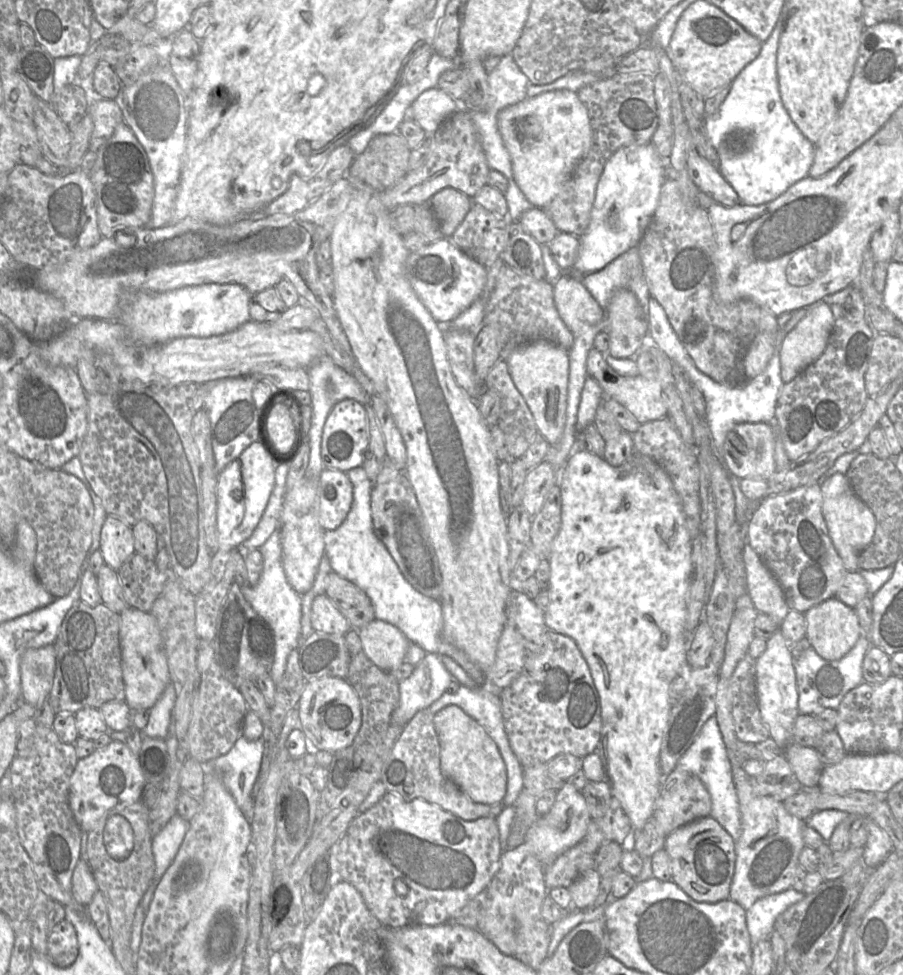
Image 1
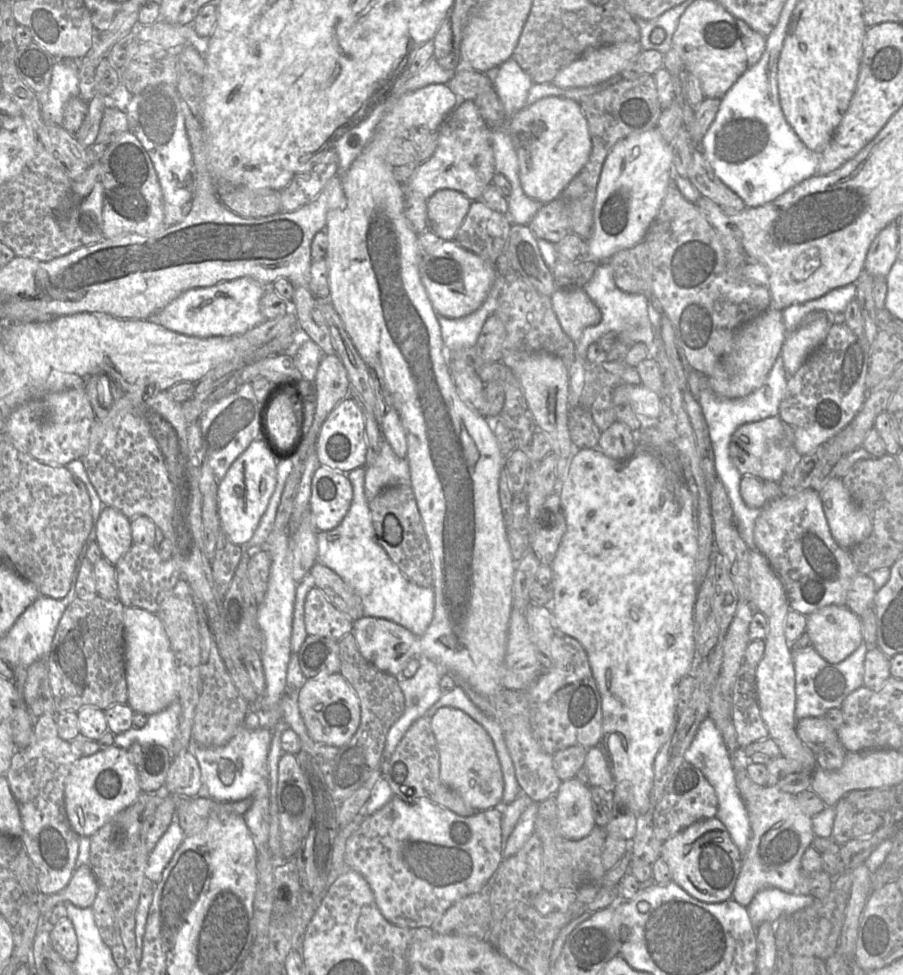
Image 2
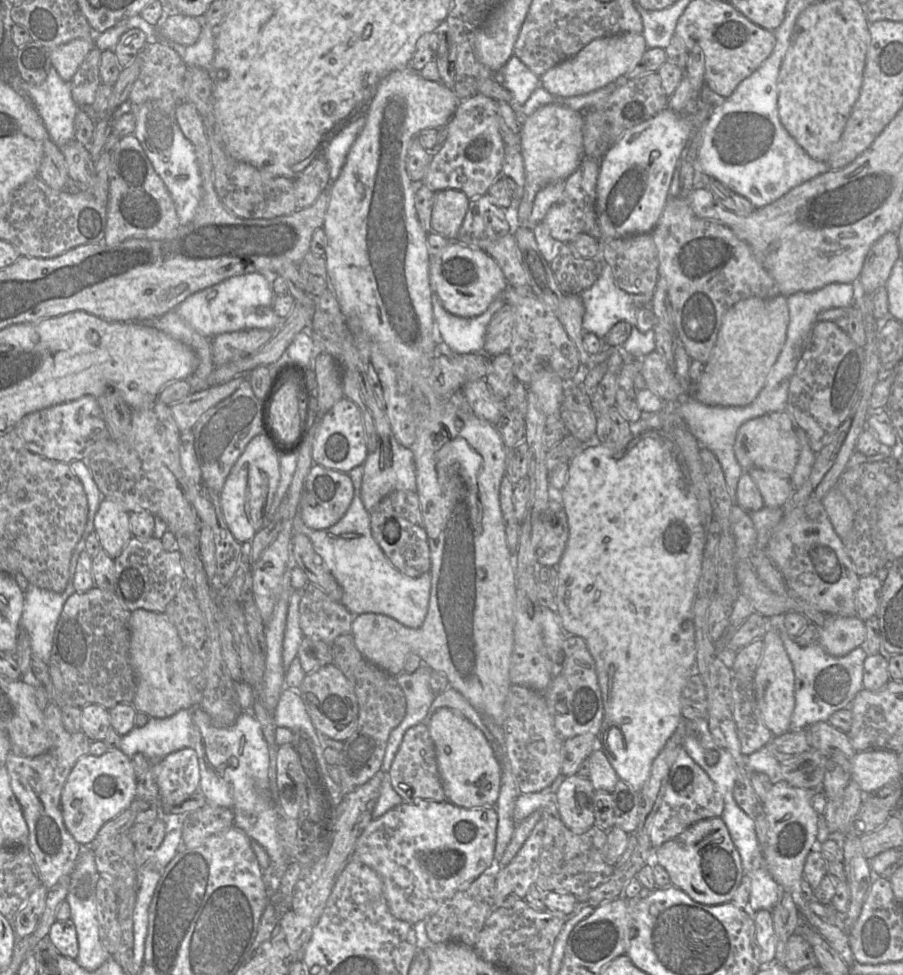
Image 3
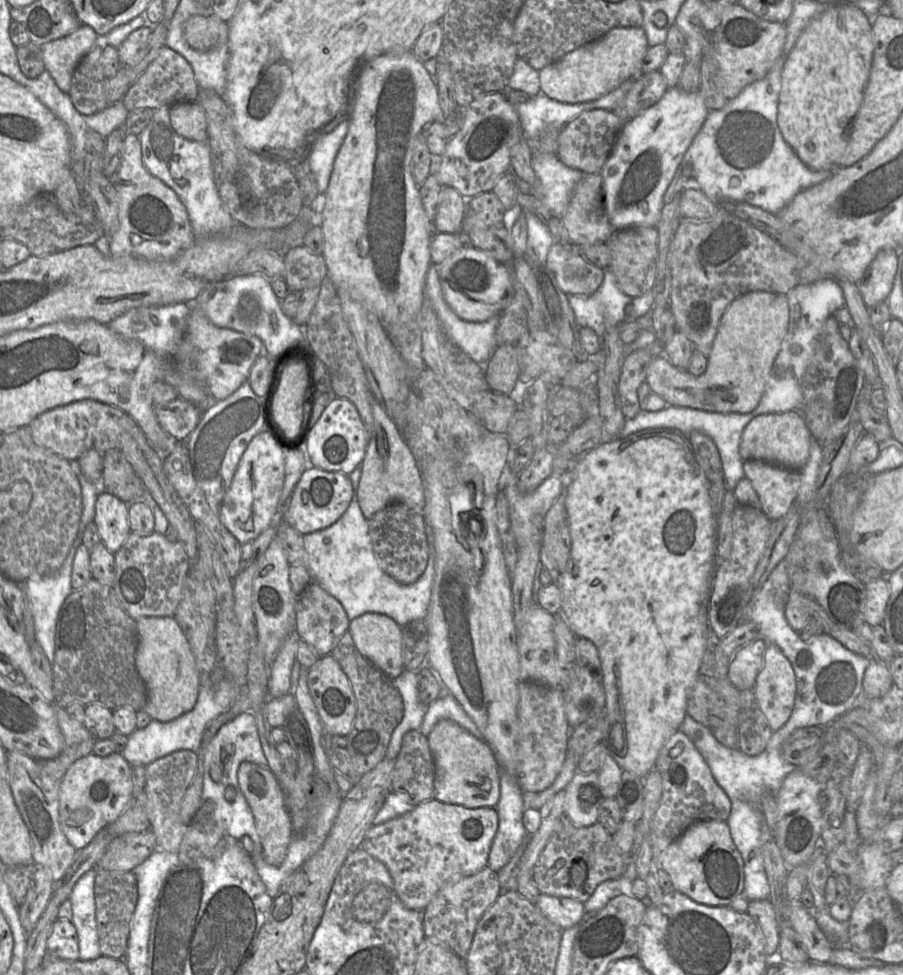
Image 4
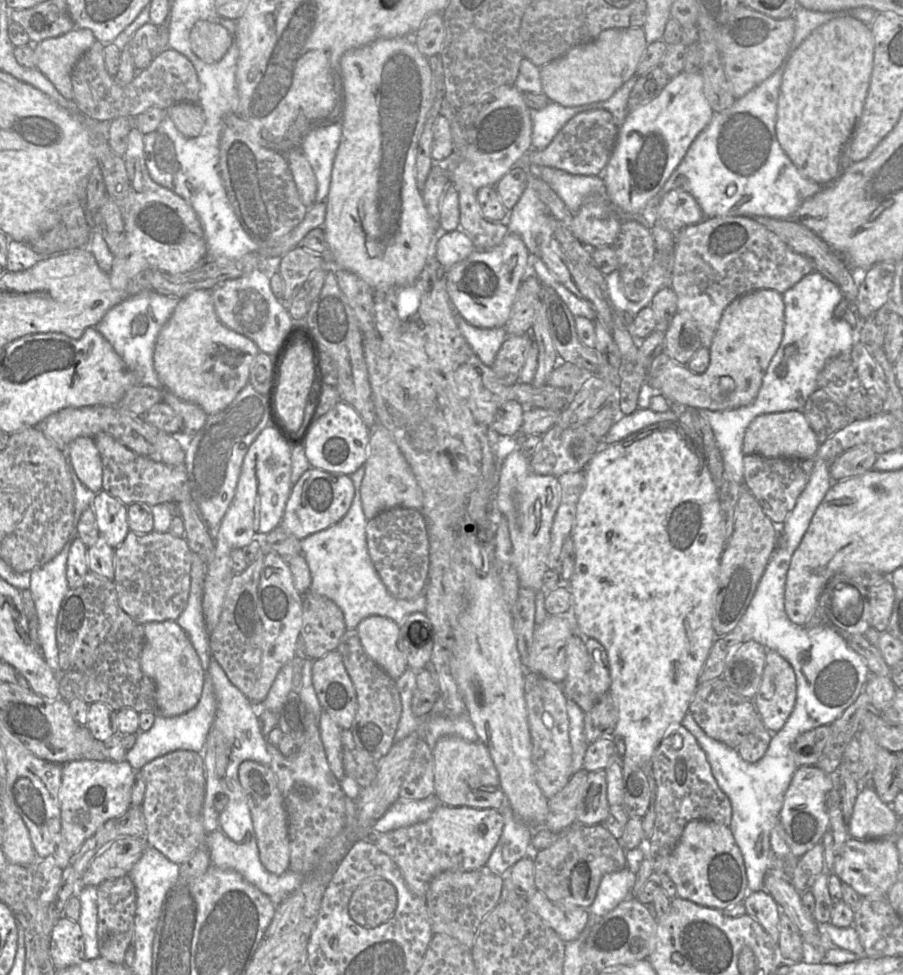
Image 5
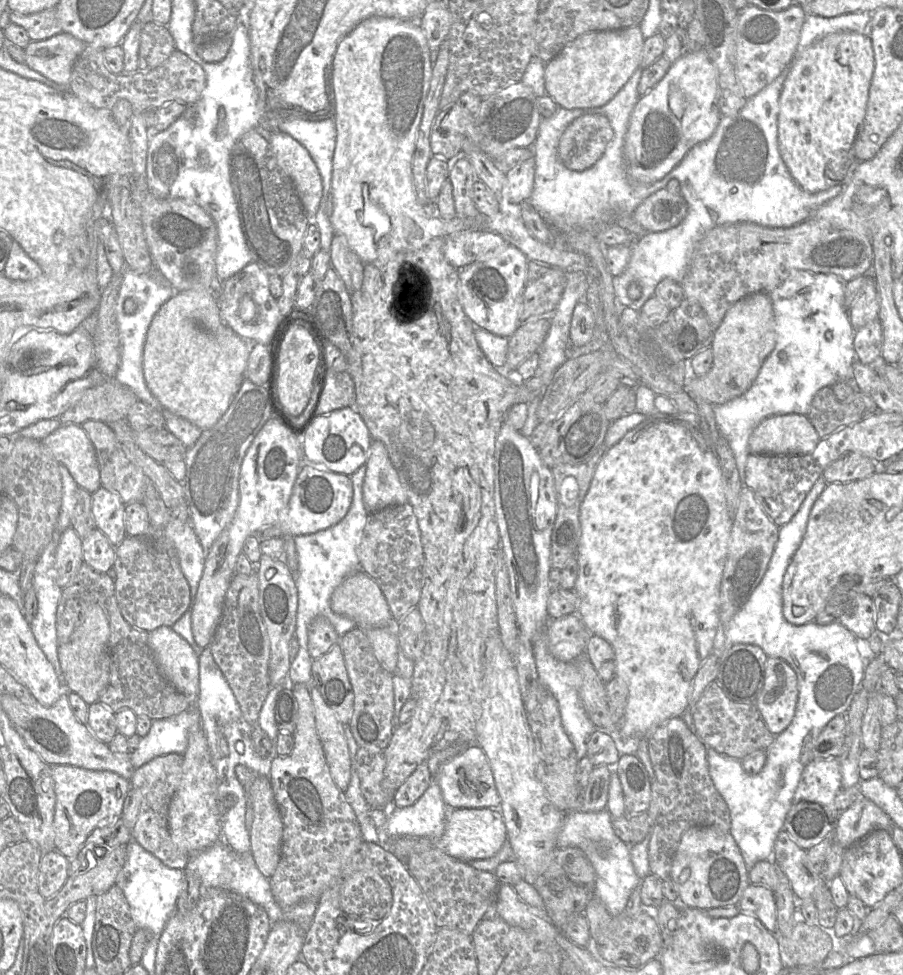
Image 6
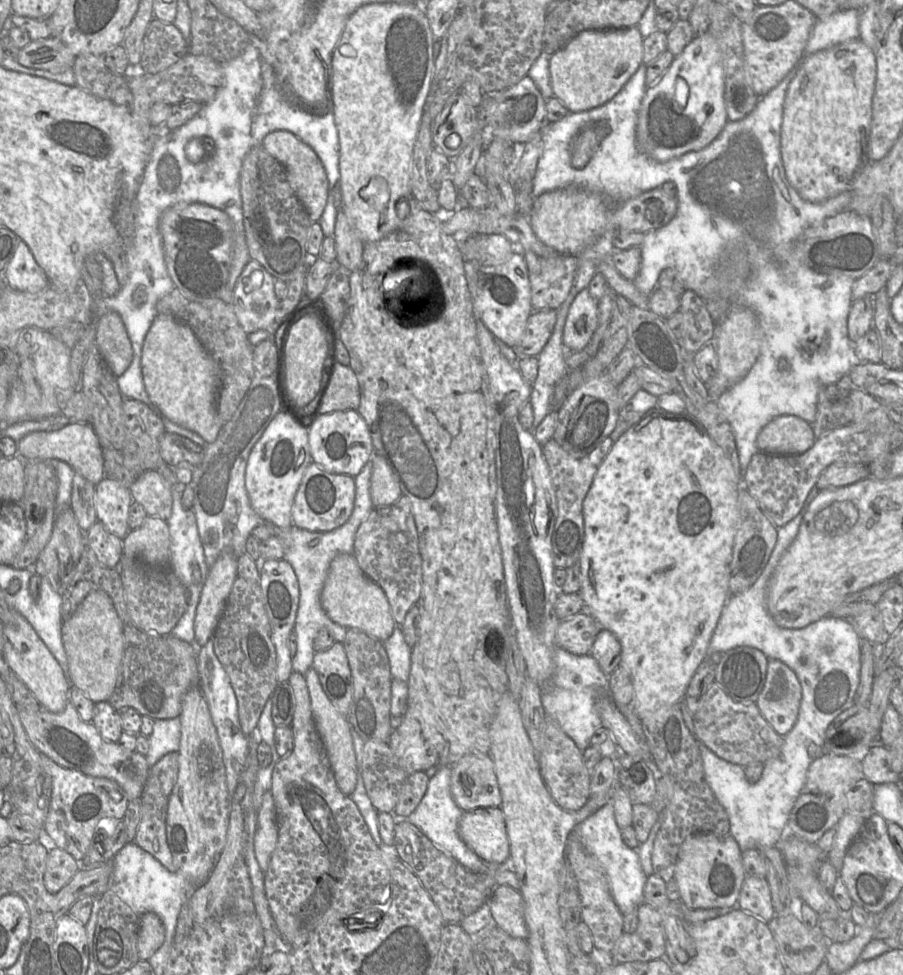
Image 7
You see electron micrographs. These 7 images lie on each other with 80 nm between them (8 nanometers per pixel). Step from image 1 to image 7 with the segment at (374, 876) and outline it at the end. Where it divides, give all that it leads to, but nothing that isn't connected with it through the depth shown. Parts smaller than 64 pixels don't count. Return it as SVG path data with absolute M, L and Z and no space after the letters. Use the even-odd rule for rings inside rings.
M500 807L464 811L459 820L458 833L485 863L510 863L510 843Z

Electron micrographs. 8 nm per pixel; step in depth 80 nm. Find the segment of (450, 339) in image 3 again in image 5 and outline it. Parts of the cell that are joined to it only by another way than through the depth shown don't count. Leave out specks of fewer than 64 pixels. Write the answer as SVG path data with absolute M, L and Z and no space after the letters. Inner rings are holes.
M458 315L457 324L472 351L484 365L491 367L500 347L509 337L505 328L477 328Z

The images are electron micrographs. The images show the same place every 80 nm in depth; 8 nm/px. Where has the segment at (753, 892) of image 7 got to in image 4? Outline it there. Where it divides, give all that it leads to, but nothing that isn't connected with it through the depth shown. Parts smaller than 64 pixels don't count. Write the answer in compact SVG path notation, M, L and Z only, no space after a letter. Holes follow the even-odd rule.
M770 899L752 900L748 903L747 913L758 923L765 937L765 951L768 957L773 953L778 955L780 929L776 920L774 906Z

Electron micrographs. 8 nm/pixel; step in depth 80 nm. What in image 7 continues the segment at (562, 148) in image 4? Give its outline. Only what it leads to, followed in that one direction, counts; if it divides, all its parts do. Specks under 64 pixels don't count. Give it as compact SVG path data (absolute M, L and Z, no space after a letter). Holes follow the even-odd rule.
M599 121L584 128L571 143L572 165L575 169L584 168L597 152L610 127Z

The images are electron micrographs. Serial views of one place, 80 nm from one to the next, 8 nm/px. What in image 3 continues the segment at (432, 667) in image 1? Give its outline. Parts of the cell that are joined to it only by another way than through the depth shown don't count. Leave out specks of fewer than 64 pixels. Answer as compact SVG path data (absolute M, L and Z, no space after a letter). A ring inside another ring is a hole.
M423 664L414 673L405 673L397 676L397 683L403 690L407 701L407 712L403 721L390 734L381 773L389 774L393 760L398 752L405 732L424 723L429 709L436 696L430 688L432 670Z

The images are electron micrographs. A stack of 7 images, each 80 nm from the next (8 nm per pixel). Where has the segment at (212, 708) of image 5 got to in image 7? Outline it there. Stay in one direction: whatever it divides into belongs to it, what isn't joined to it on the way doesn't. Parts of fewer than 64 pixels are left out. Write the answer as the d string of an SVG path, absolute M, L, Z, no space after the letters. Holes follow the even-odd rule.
M180 718L155 720L153 731L148 738L149 750L145 758L148 765L152 766L165 754L178 752L181 738Z

